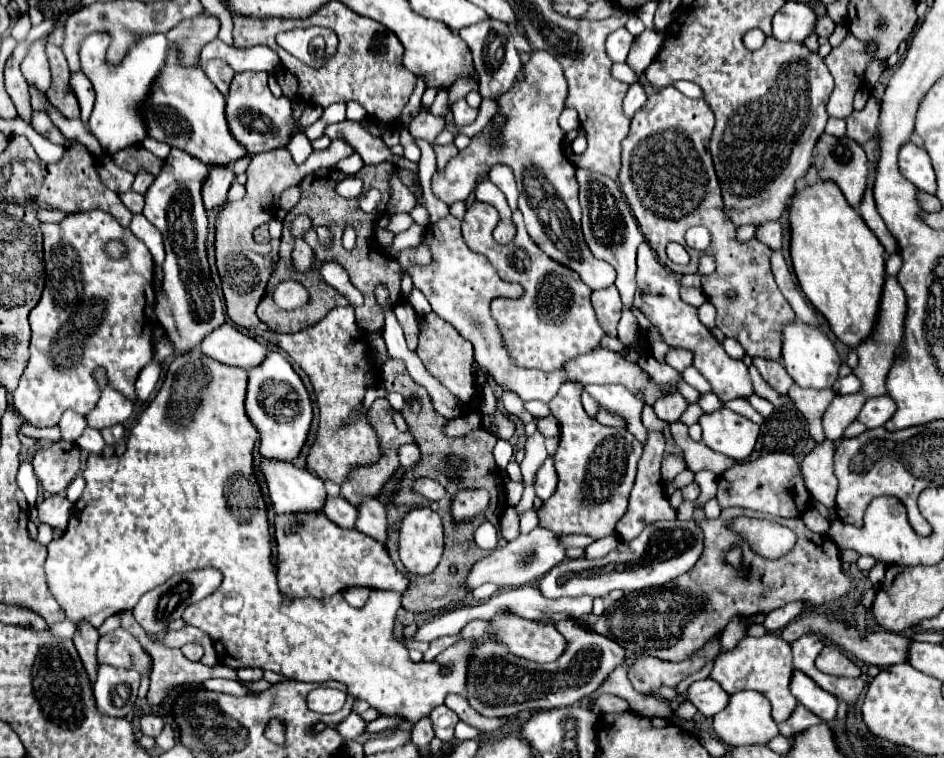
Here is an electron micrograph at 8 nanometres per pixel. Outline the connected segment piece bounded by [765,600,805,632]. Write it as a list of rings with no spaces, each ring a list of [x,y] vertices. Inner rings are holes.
[[[797,600],[797,602],[789,602],[777,610],[771,610],[767,614],[767,620],[765,620],[765,626],[767,630],[771,632],[777,632],[777,630],[783,630],[789,622],[793,622],[801,612],[805,610],[805,602],[803,600]]]

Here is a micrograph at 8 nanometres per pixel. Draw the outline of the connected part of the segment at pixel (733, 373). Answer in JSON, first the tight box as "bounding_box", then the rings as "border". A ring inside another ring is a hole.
{"bounding_box":[633,242,753,400],"border":[[[643,242],[637,252],[637,294],[633,306],[649,318],[649,322],[659,330],[663,342],[693,352],[693,366],[709,380],[713,394],[717,394],[721,400],[747,398],[753,394],[753,384],[747,366],[741,360],[731,358],[723,350],[723,346],[713,338],[713,334],[699,322],[697,308],[685,304],[679,298],[677,278],[657,260],[657,254],[649,248],[647,242]]]}

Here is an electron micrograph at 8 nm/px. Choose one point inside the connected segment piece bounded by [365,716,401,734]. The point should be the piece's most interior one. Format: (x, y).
(381, 723)

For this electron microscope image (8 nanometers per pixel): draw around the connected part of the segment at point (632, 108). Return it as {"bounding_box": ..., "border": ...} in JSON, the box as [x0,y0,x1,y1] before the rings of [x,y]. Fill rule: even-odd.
{"bounding_box":[623,82,647,118],"border":[[[635,82],[629,86],[629,92],[625,96],[625,102],[623,102],[623,110],[629,118],[633,118],[633,114],[643,106],[643,102],[647,100],[647,94],[645,94],[645,88],[641,82]]]}

